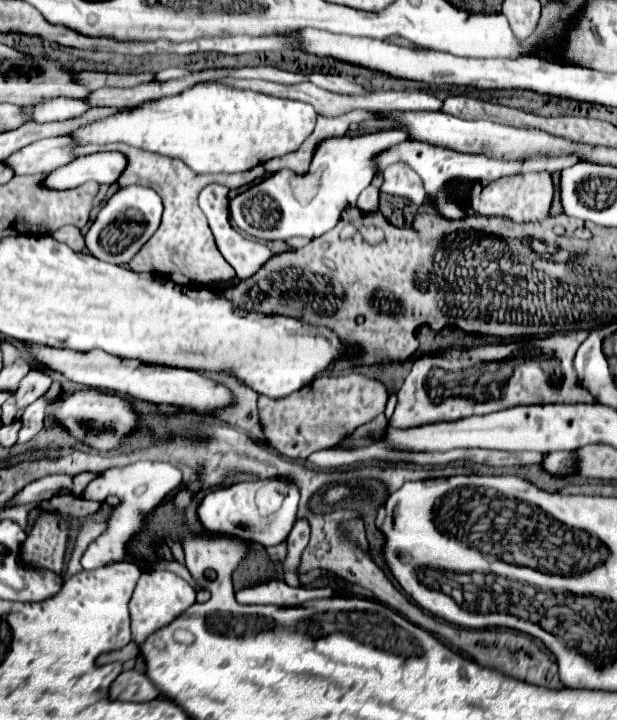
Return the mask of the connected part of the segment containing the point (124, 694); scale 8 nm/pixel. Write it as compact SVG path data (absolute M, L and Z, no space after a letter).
M122 671L110 685L110 699L120 701L152 701L158 697L158 689L152 681L138 671Z

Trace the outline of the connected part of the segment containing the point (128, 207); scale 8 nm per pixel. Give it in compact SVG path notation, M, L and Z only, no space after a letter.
M128 185L118 189L116 195L108 199L108 203L98 213L96 221L86 233L86 247L88 251L102 261L114 265L126 265L136 251L150 239L158 229L163 213L163 204L160 195L152 187L144 185Z

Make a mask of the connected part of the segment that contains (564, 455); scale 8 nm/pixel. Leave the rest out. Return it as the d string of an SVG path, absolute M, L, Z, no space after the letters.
M552 451L544 455L542 465L548 473L558 475L558 477L578 475L578 461L568 461L568 451Z

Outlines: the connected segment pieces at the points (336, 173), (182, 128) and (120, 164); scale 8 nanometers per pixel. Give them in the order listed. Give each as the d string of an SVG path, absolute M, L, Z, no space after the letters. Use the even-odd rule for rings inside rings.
M400 129L380 131L374 135L344 135L338 139L326 139L316 148L310 173L296 175L292 171L278 171L266 175L262 183L230 199L230 219L240 231L246 231L248 235L264 241L286 241L290 237L320 237L336 227L344 209L354 207L362 189L370 185L370 181L378 173L376 155L406 139L408 135ZM294 179L314 179L314 189L310 181L302 181L298 189Z
M210 81L188 87L178 95L144 101L134 109L92 121L68 135L76 145L122 141L130 147L180 159L196 173L242 173L272 157L296 151L314 131L316 117L310 103L278 99Z
M94 153L86 157L78 157L64 167L52 171L44 181L42 187L64 191L72 187L80 187L88 181L96 183L116 183L120 173L126 167L126 157L122 153Z

